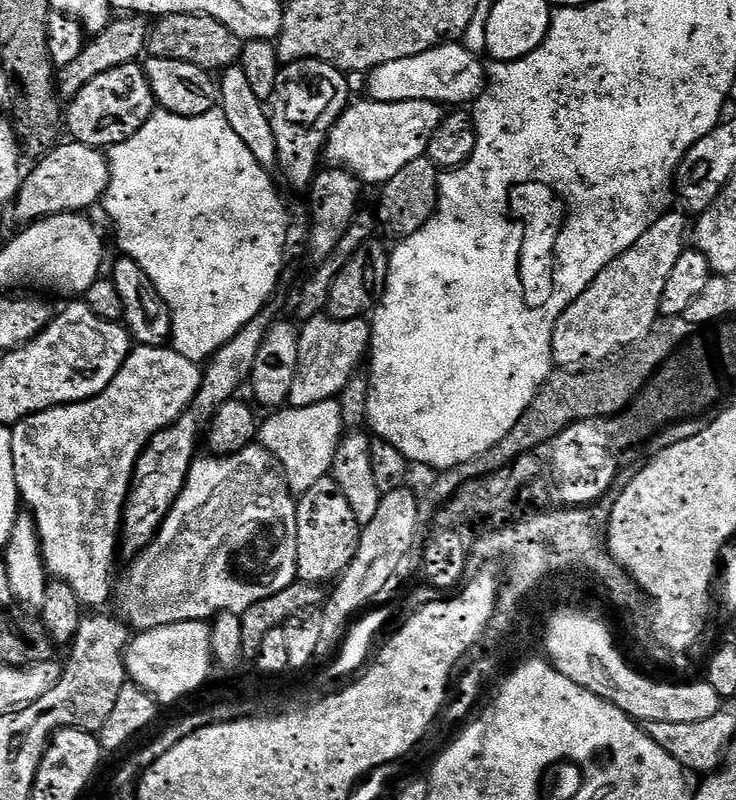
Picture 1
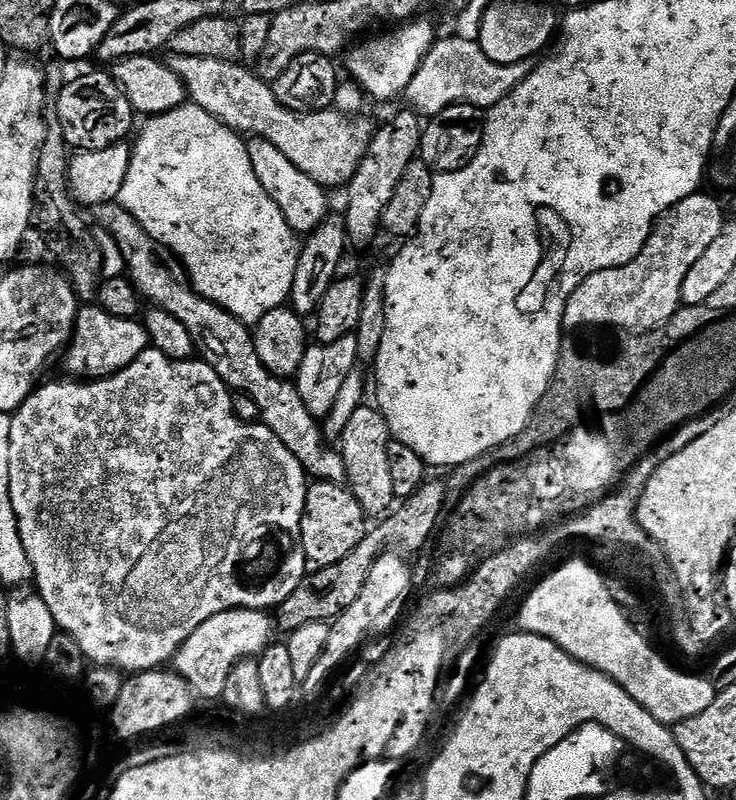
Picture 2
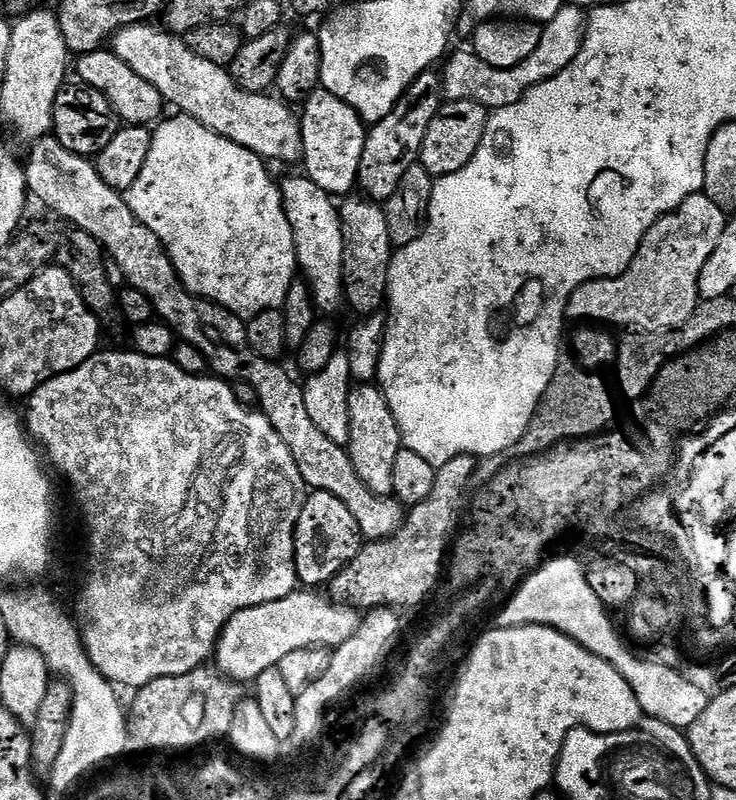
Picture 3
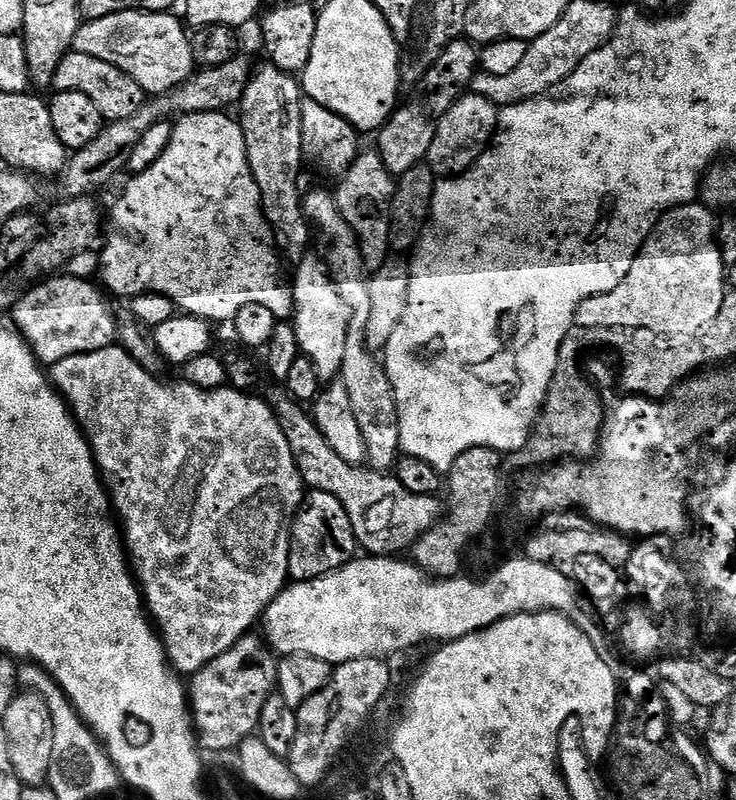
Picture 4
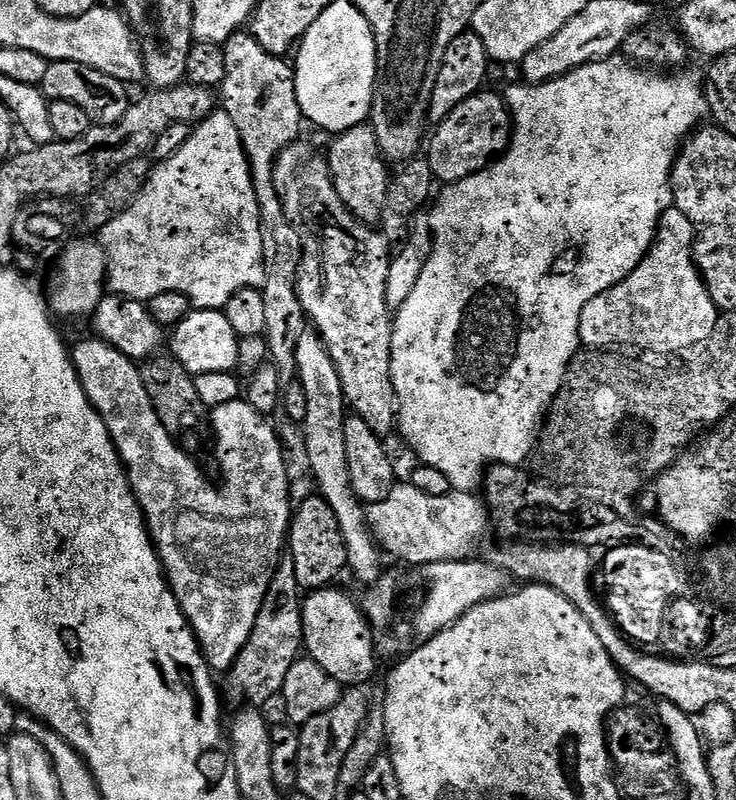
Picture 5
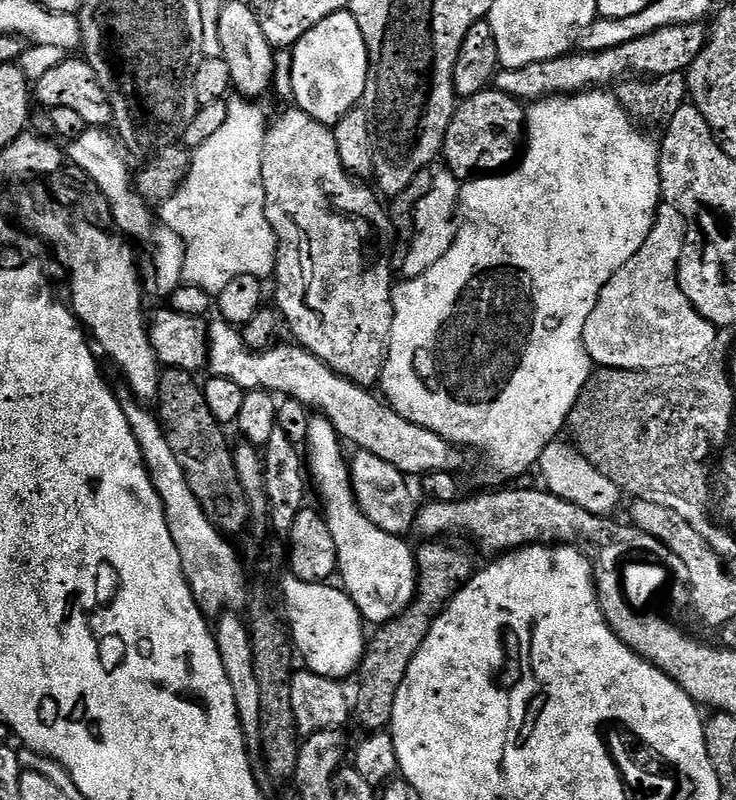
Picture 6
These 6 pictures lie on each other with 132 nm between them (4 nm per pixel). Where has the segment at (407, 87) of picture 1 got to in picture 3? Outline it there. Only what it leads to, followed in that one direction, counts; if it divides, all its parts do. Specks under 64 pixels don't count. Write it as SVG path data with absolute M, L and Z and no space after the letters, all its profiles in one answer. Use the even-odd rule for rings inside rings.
M565 6L554 19L543 25L544 33L538 42L538 50L534 50L534 54L530 54L526 62L509 68L490 66L482 62L482 58L478 58L472 50L453 51L442 64L445 97L448 100L473 100L489 110L518 102L524 97L526 90L554 78L562 70L566 70L566 66L574 62L574 58L578 58L578 50L584 41L585 23L585 9Z

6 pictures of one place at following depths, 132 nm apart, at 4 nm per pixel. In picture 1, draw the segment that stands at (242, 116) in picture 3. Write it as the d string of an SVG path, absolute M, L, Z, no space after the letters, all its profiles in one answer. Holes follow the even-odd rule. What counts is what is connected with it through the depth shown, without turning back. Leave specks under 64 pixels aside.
M361 100L361 104L349 103L347 110L330 130L326 160L329 165L347 168L365 185L382 186L394 178L402 166L427 153L430 138L434 138L434 130L438 130L446 112L435 100Z

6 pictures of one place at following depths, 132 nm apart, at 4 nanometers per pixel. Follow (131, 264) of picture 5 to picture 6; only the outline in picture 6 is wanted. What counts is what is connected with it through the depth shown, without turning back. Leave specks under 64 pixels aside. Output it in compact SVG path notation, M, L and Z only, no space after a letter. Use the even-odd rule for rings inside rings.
M239 94L227 97L226 122L202 146L192 152L192 169L172 197L159 205L158 220L167 231L178 234L184 243L183 283L202 286L202 290L219 294L234 282L234 278L253 276L264 282L276 271L276 231L266 218L266 202L262 186L262 154L264 137L268 135L270 120L264 117L259 103Z

